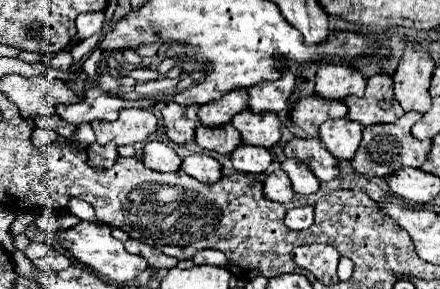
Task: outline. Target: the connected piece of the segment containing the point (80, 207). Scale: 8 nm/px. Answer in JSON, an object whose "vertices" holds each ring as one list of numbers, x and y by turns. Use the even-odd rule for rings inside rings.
{"vertices":[[71,199,69,201,69,211,75,215,75,217,79,217,79,219,93,219,95,221,95,213,93,213,93,207,89,205,89,203,85,203,85,201,81,201,81,199]]}

